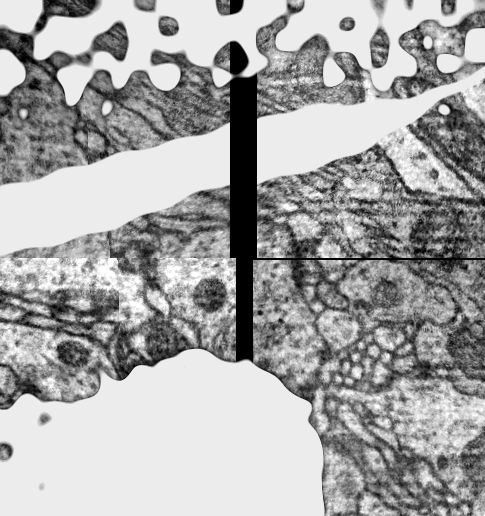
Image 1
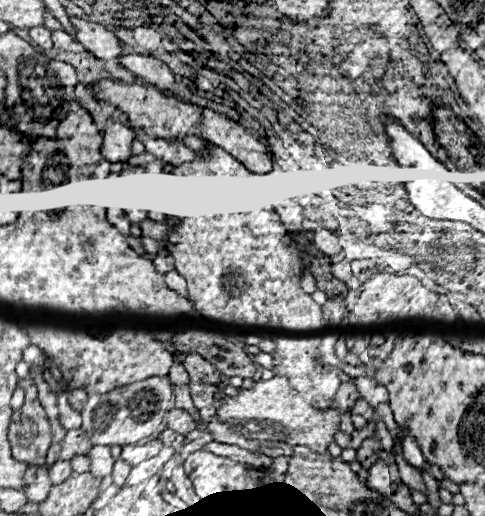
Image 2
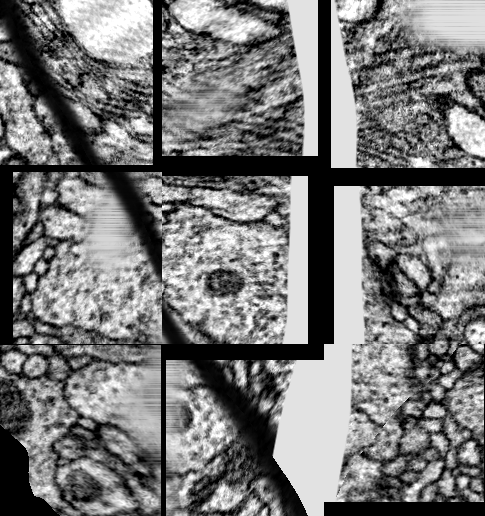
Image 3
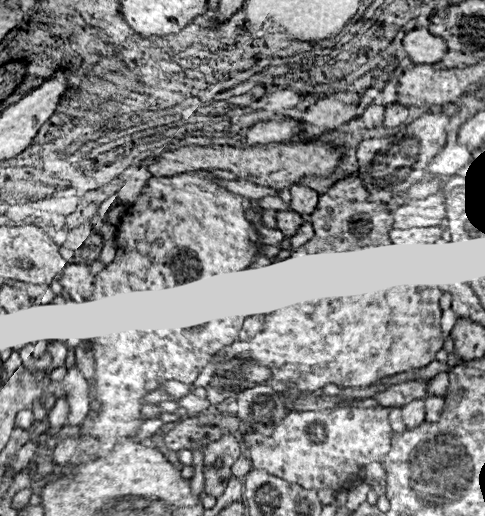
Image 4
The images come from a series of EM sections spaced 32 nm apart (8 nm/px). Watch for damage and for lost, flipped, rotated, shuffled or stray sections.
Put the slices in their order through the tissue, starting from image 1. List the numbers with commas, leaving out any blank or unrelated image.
1, 4, 2, 3

